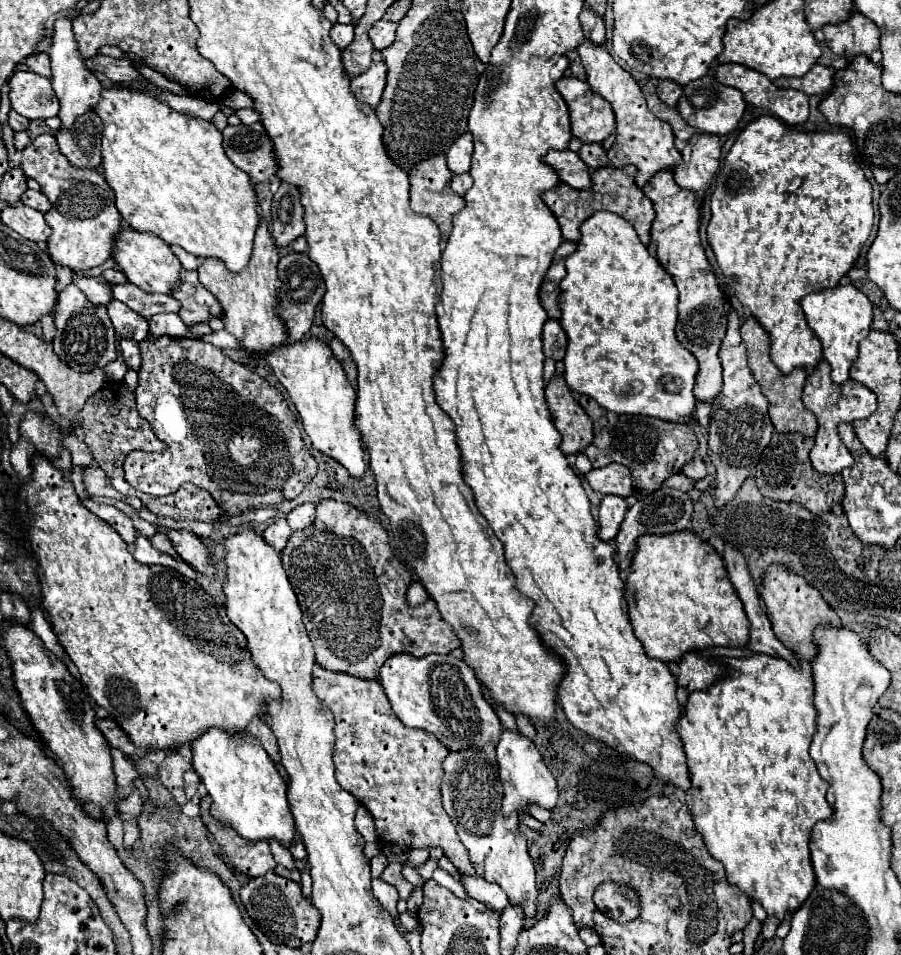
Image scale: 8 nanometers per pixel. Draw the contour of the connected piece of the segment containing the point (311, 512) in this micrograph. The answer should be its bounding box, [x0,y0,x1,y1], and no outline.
[287,502,315,530]

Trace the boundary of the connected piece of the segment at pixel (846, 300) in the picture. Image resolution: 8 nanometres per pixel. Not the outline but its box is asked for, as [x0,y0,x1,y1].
[801,286,873,384]

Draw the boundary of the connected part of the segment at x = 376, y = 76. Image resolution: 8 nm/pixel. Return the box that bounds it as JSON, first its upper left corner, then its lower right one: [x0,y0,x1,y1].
[351,60,387,108]

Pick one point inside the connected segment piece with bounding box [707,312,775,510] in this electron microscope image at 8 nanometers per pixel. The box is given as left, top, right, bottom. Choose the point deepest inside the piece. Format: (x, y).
(740, 428)

